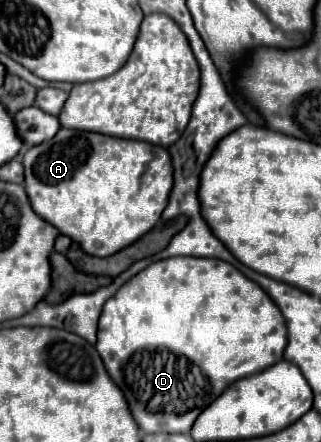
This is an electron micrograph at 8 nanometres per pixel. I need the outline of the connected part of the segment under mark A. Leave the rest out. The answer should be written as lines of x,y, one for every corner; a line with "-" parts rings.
59,129
53,139
27,149
21,163
25,167
23,187
33,211
95,257
109,257
143,237
159,221
173,185
171,157
165,147
87,131

